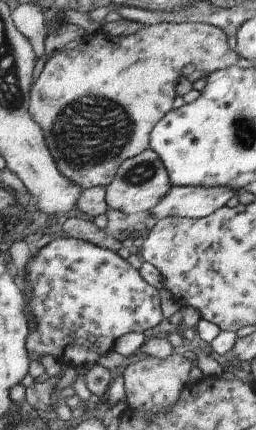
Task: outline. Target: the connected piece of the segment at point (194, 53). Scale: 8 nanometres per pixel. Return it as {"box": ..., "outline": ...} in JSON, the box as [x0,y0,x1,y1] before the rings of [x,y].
{"box":[31,23,238,189],"outline":[[[202,23],[144,26],[125,38],[110,37],[97,31],[85,35],[77,47],[63,49],[45,63],[31,88],[31,113],[43,128],[51,155],[66,177],[84,189],[108,187],[124,160],[150,147],[151,131],[172,110],[172,101],[177,95],[174,87],[185,64],[191,63],[201,72],[208,73],[236,65],[238,59],[238,53],[229,49],[225,34],[218,27]]]}

